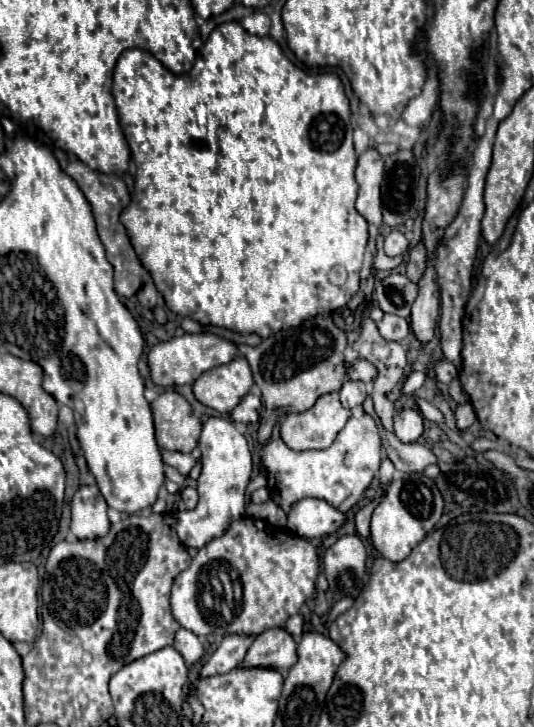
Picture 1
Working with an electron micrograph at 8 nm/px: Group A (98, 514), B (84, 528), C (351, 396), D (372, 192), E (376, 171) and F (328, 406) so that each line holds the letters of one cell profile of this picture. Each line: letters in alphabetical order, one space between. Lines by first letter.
A B
C
D E
F

